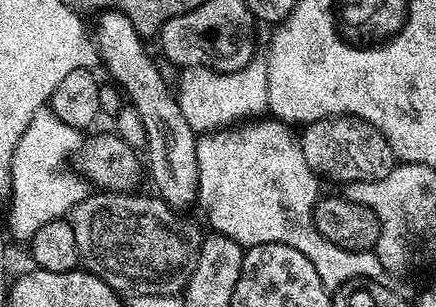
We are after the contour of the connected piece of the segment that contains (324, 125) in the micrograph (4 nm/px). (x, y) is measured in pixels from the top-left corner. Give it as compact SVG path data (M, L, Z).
M344 114L327 120L314 120L300 133L301 149L307 166L318 177L334 176L337 180L361 182L382 180L398 163L397 154L380 128L357 116Z

